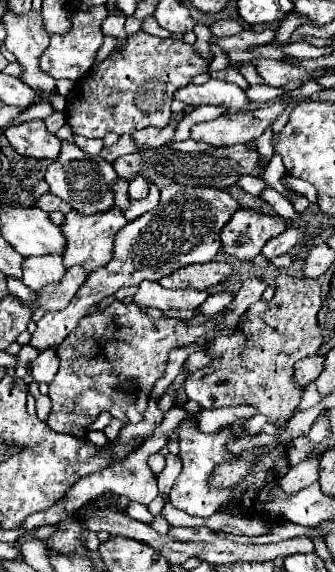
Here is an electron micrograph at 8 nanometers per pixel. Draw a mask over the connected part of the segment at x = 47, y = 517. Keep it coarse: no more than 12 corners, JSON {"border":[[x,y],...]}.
{"border":[[165,412],[155,434],[113,468],[85,476],[47,512],[19,528],[57,524],[103,492],[147,504],[159,494],[147,458],[187,412]]}

